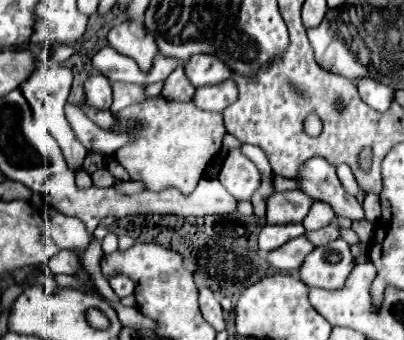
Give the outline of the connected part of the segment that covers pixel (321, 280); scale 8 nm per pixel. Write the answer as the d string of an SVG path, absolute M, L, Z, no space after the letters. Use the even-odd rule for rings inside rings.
M342 239L330 241L328 245L314 247L312 255L304 259L300 267L300 279L308 287L338 289L344 285L346 277L354 267L348 243Z

